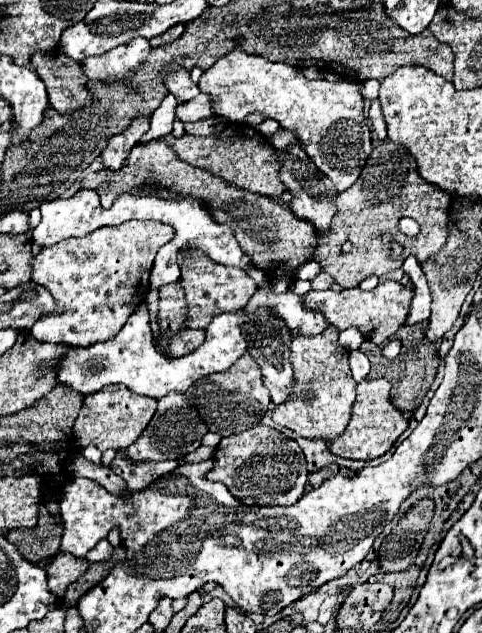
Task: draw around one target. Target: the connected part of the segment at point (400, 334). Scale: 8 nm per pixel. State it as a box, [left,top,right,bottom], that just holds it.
[359,324,439,414]

